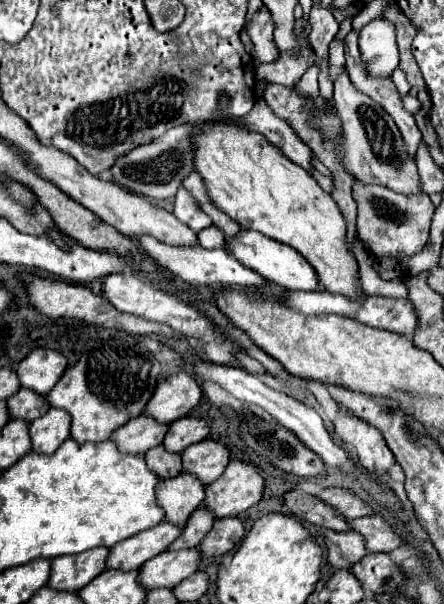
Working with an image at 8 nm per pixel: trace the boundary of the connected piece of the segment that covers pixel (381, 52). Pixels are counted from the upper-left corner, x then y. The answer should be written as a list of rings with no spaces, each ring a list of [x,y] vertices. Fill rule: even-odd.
[[[383,18],[371,20],[361,30],[359,48],[371,76],[391,76],[391,72],[399,66],[395,26],[387,24]]]

